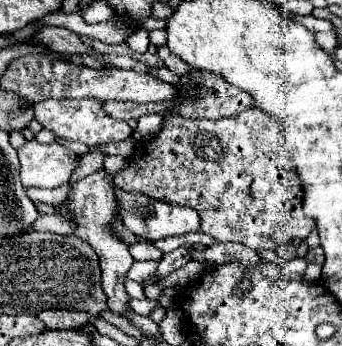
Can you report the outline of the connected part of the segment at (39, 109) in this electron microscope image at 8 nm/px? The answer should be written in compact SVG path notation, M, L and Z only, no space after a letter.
M47 99L43 103L33 105L35 119L49 131L53 131L57 137L67 139L67 141L79 141L89 147L97 147L103 143L115 143L115 141L125 141L131 137L133 129L121 121L113 119L105 113L103 103L83 99L83 101L73 101L73 99Z

